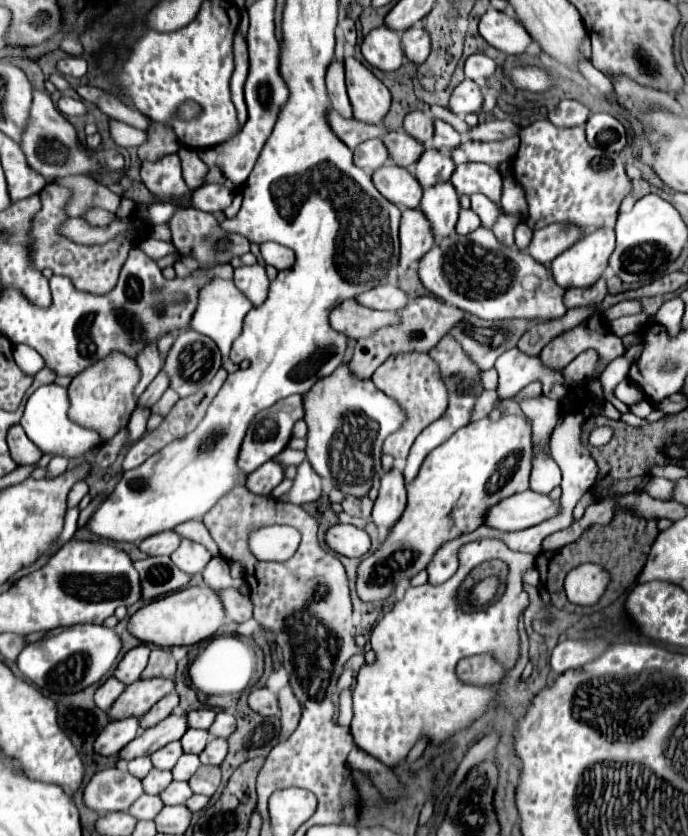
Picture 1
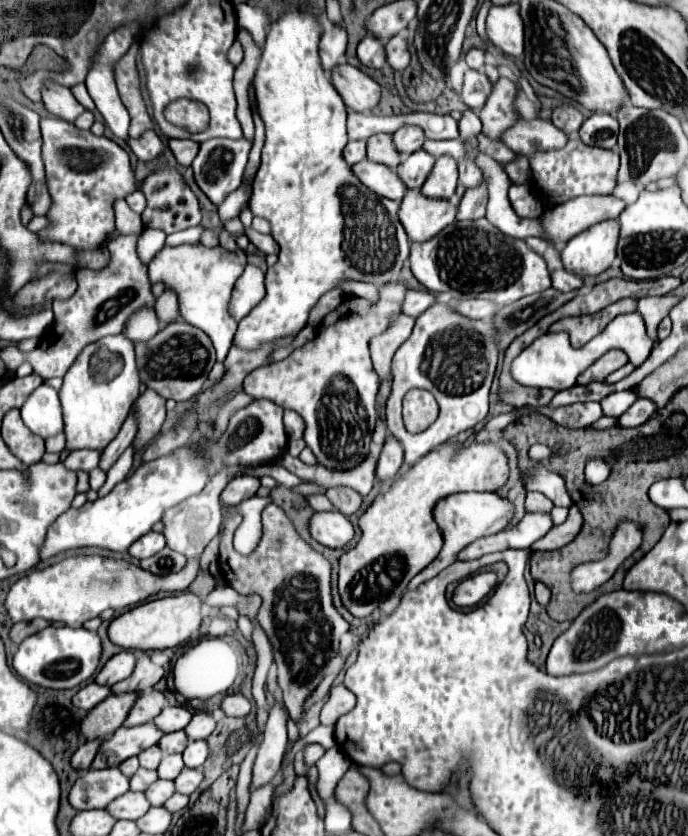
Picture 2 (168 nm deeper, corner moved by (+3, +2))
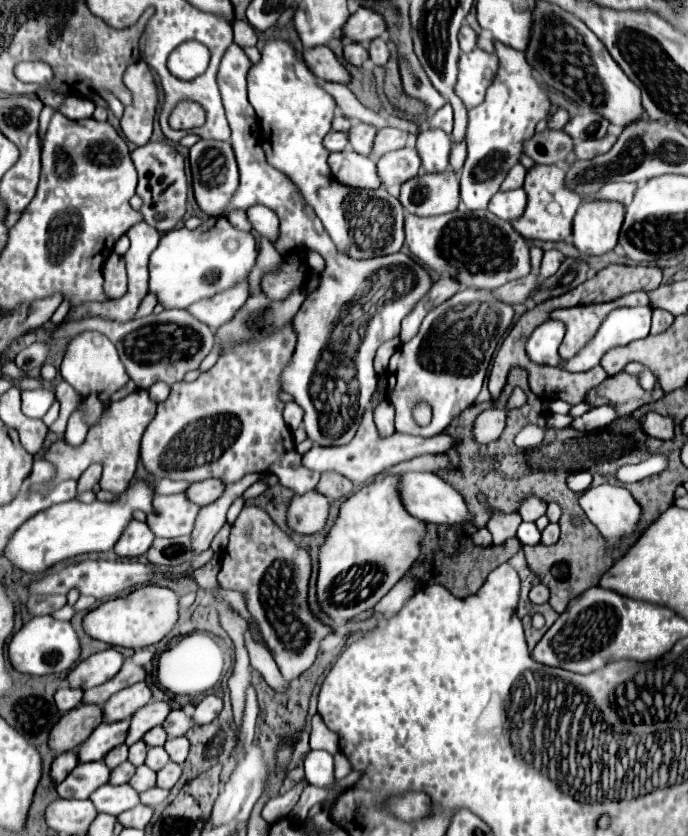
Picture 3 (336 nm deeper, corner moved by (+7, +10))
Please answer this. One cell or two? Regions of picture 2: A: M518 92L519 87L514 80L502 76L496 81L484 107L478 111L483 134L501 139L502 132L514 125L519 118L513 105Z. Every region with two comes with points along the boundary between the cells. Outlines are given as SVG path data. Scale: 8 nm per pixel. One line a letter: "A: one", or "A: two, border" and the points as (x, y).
A: one

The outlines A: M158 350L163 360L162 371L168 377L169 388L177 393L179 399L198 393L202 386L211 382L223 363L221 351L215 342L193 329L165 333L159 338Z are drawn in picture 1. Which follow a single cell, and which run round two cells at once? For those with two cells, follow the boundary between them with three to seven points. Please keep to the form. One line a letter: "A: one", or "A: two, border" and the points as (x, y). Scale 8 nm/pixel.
A: two, border (177, 332), (170, 346), (163, 359)

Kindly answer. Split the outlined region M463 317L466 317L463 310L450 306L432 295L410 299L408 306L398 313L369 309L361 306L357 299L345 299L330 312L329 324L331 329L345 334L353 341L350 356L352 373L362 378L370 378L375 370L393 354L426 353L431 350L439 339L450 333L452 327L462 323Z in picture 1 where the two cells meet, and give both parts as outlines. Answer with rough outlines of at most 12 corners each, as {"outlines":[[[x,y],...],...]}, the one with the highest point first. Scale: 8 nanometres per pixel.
{"outlines":[[[410,299],[400,322],[353,342],[352,373],[370,378],[389,356],[426,353],[466,313]],[[345,299],[329,314],[331,329],[352,341],[400,322],[398,313]]]}

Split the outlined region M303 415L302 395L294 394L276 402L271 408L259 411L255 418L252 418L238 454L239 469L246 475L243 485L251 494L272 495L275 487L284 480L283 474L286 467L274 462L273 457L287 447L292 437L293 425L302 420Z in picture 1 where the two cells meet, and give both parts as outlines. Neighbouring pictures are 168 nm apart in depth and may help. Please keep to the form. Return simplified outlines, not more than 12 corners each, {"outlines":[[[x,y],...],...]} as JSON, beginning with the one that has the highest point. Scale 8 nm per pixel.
{"outlines":[[[302,395],[252,418],[239,447],[244,475],[282,452],[302,420]],[[274,459],[246,474],[251,494],[272,495],[284,480],[285,466]]]}

